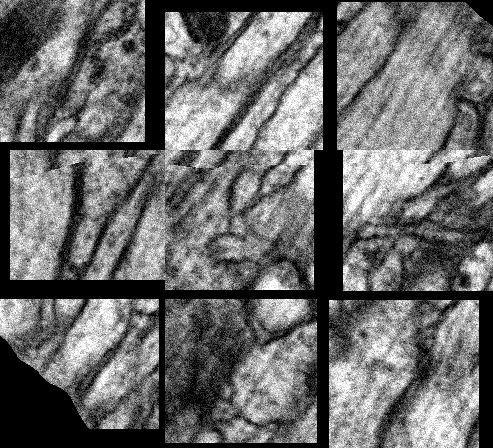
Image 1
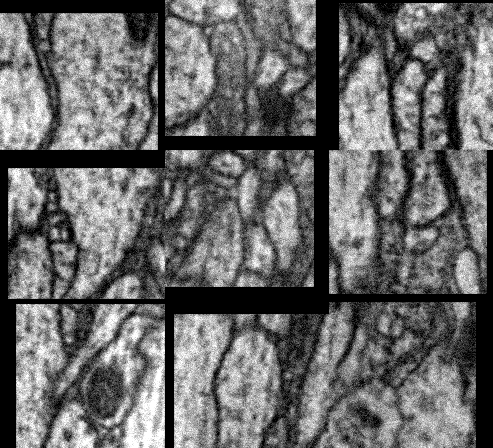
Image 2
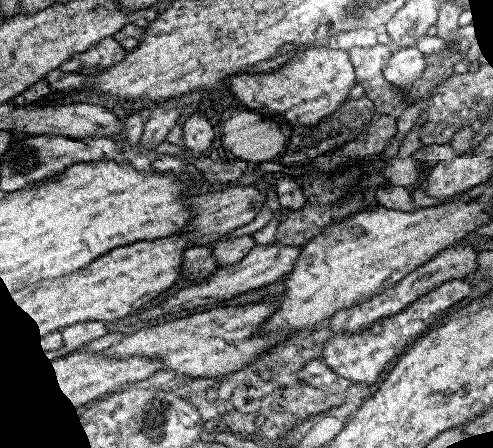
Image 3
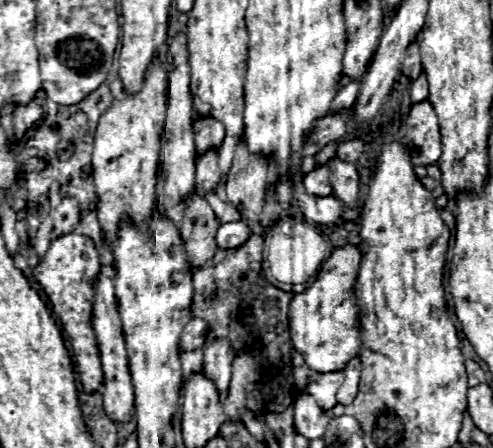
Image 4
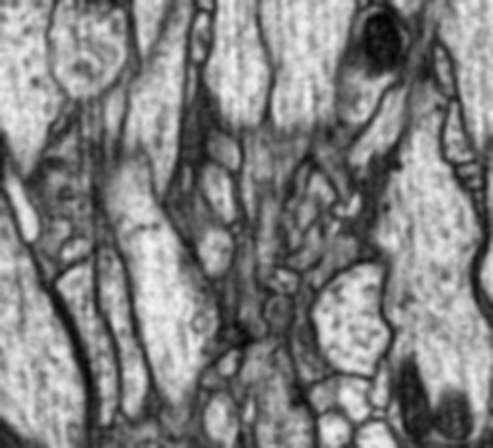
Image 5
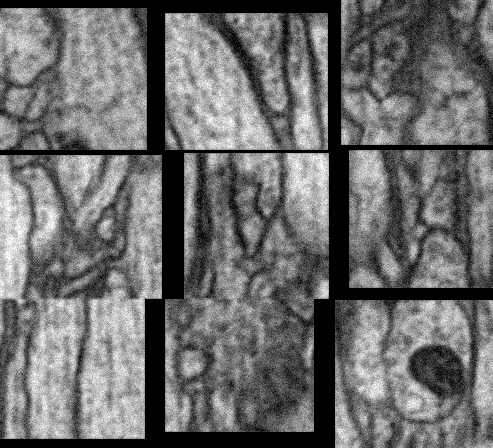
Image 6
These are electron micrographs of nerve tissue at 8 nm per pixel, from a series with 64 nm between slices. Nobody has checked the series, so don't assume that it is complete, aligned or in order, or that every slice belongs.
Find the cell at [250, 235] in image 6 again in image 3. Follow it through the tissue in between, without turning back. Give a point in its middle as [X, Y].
[226, 252]

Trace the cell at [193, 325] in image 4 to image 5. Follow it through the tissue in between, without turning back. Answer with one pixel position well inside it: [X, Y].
[229, 365]

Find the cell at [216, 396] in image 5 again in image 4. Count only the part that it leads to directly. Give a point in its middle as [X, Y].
[203, 414]

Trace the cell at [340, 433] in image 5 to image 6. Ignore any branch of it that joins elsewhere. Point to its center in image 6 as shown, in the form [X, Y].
[5, 133]

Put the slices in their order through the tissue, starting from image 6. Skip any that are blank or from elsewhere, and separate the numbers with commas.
6, 1, 4, 3, 2, 5

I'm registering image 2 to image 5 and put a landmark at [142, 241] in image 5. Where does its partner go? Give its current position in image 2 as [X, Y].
[356, 230]

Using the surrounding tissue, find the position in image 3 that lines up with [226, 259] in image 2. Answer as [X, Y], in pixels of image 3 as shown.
[205, 230]

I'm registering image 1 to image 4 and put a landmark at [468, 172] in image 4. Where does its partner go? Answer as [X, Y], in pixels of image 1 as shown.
[467, 333]

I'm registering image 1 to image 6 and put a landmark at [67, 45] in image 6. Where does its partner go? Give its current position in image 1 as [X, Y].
[311, 413]

